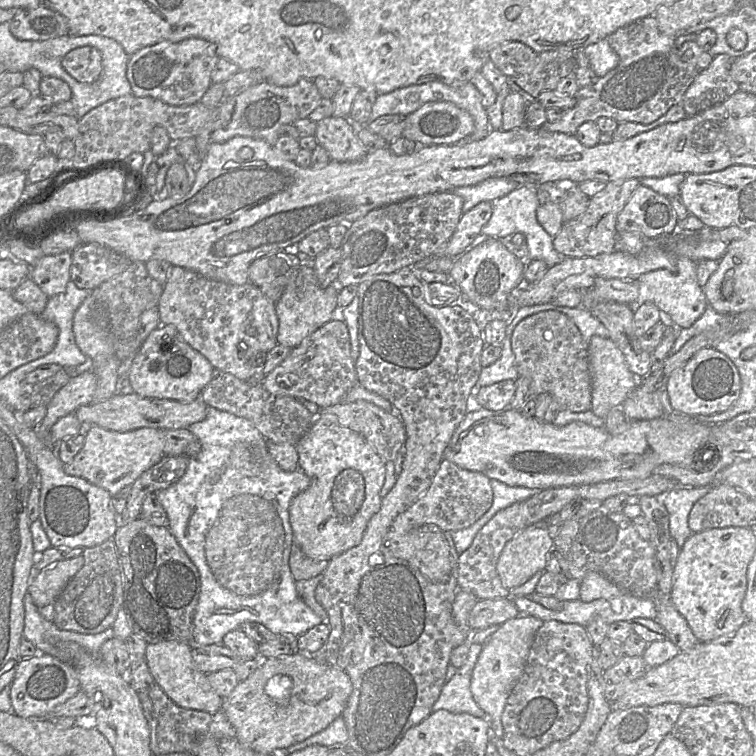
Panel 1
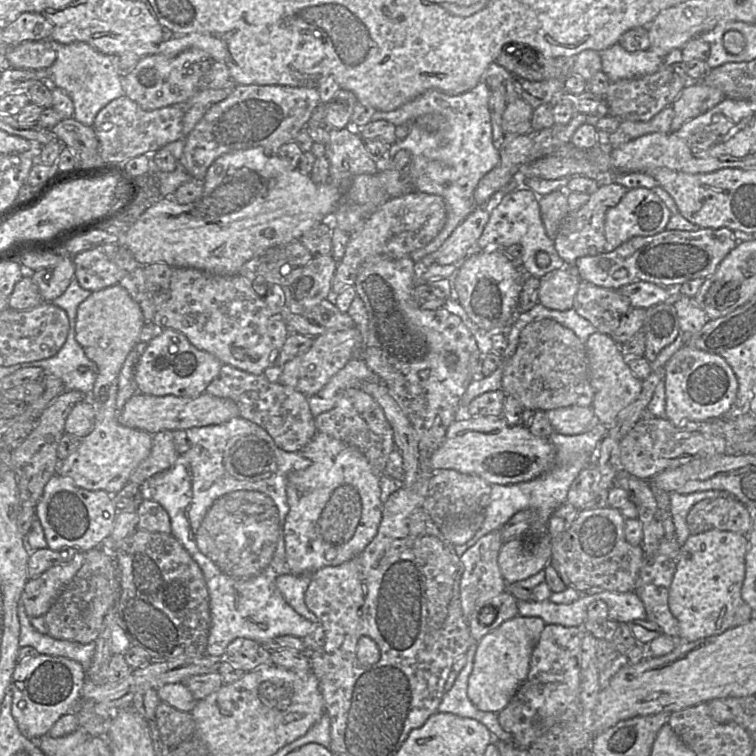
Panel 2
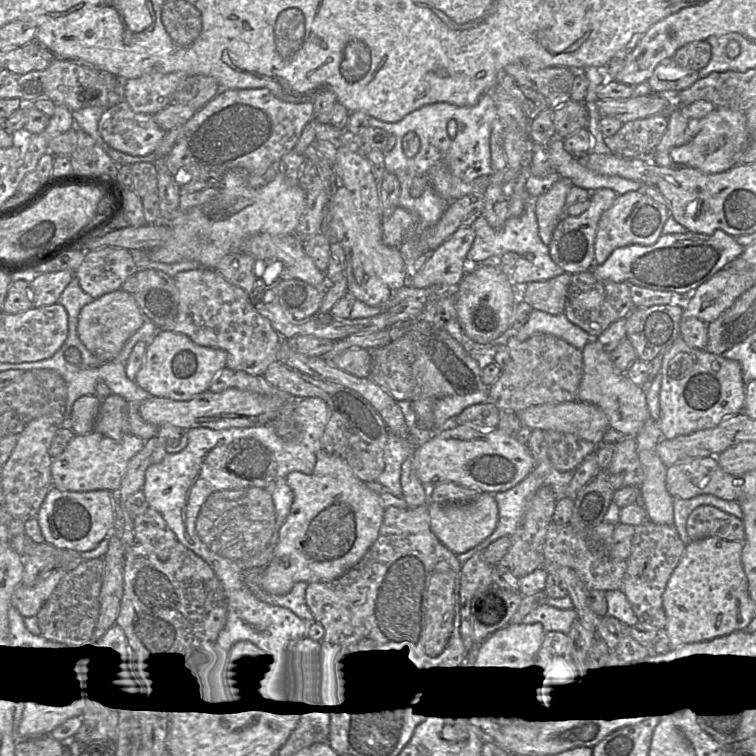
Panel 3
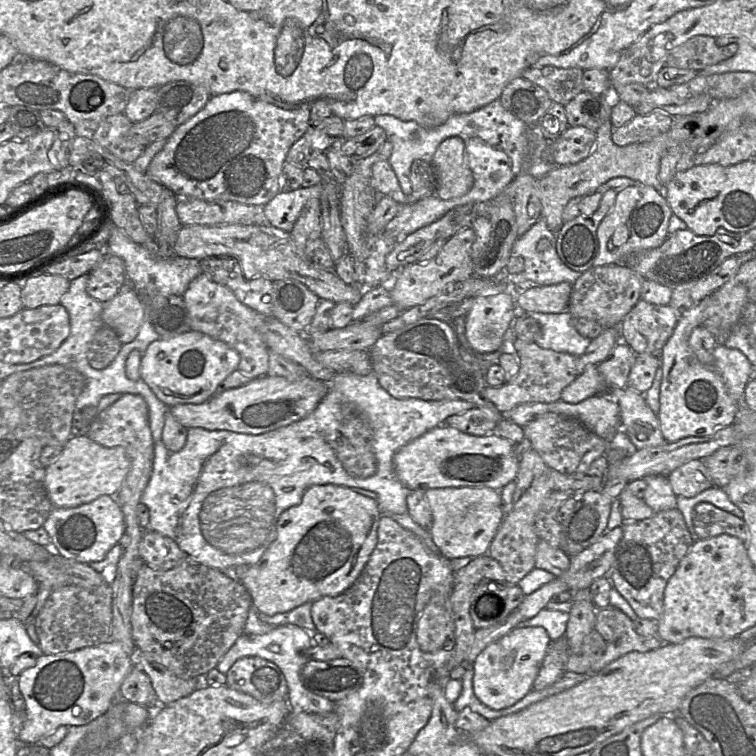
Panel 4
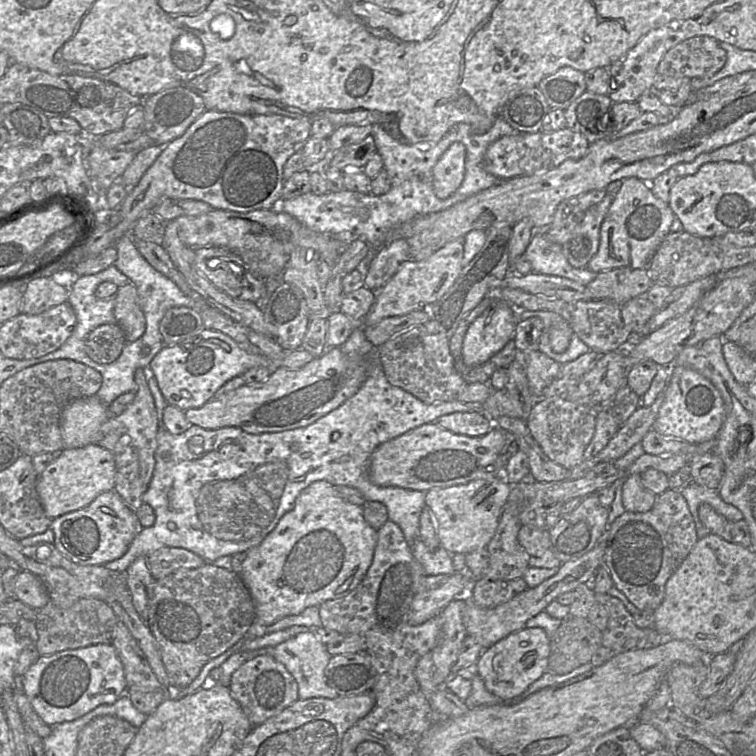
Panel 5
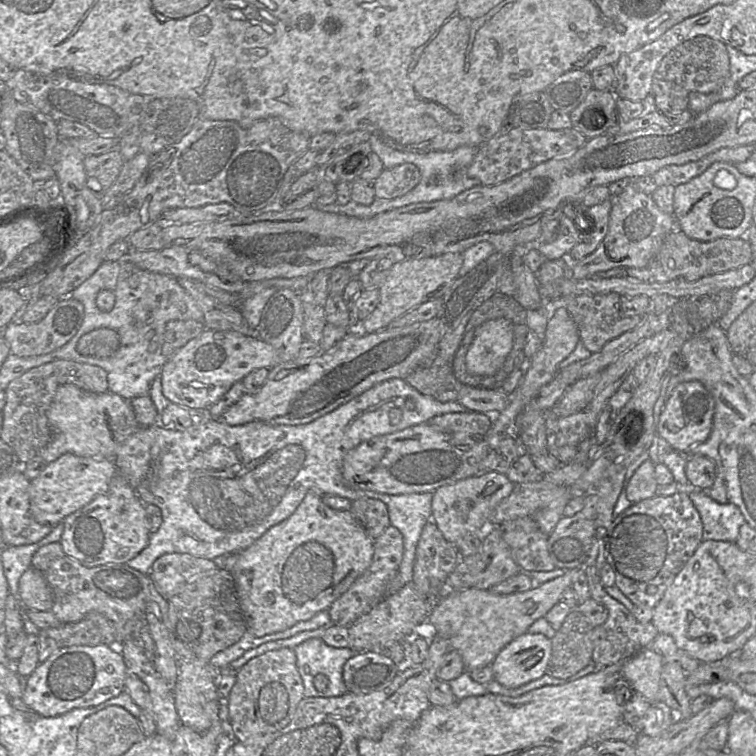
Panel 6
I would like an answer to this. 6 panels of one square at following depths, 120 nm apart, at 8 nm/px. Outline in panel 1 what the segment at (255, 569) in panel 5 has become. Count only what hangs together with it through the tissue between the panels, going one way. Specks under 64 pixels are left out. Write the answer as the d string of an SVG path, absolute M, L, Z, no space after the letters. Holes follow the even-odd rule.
M331 414L317 415L307 433L296 444L298 466L310 479L307 489L291 501L289 519L293 542L305 555L317 560L330 560L335 555L357 546L369 520L381 507L380 490L385 481L385 462L359 433L339 424Z

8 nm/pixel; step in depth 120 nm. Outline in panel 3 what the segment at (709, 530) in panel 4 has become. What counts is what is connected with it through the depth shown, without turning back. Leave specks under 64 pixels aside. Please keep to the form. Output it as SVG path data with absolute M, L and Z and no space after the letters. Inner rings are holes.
M714 505L695 508L687 520L687 531L692 540L719 536L727 540L745 540L744 521Z

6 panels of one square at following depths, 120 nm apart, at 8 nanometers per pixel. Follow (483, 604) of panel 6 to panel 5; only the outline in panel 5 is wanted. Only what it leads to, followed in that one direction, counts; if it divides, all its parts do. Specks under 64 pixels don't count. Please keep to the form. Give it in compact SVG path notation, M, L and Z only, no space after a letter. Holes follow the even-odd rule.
M606 532L589 552L576 560L562 563L554 576L544 580L536 587L527 587L509 601L495 608L481 608L471 599L466 599L463 609L463 623L467 635L472 636L484 649L487 649L510 633L525 628L525 623L543 611L556 597L565 592L574 591L580 584L590 584L596 570L604 564L605 549Z

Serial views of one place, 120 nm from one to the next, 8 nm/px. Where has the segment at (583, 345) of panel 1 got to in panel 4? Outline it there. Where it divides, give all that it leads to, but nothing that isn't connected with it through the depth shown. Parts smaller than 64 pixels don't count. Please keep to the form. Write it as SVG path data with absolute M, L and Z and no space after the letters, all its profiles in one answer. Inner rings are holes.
M515 338L510 348L519 361L517 375L501 386L486 385L485 394L500 413L507 412L522 403L546 403L560 399L562 390L580 373L577 356L540 347L536 342Z

